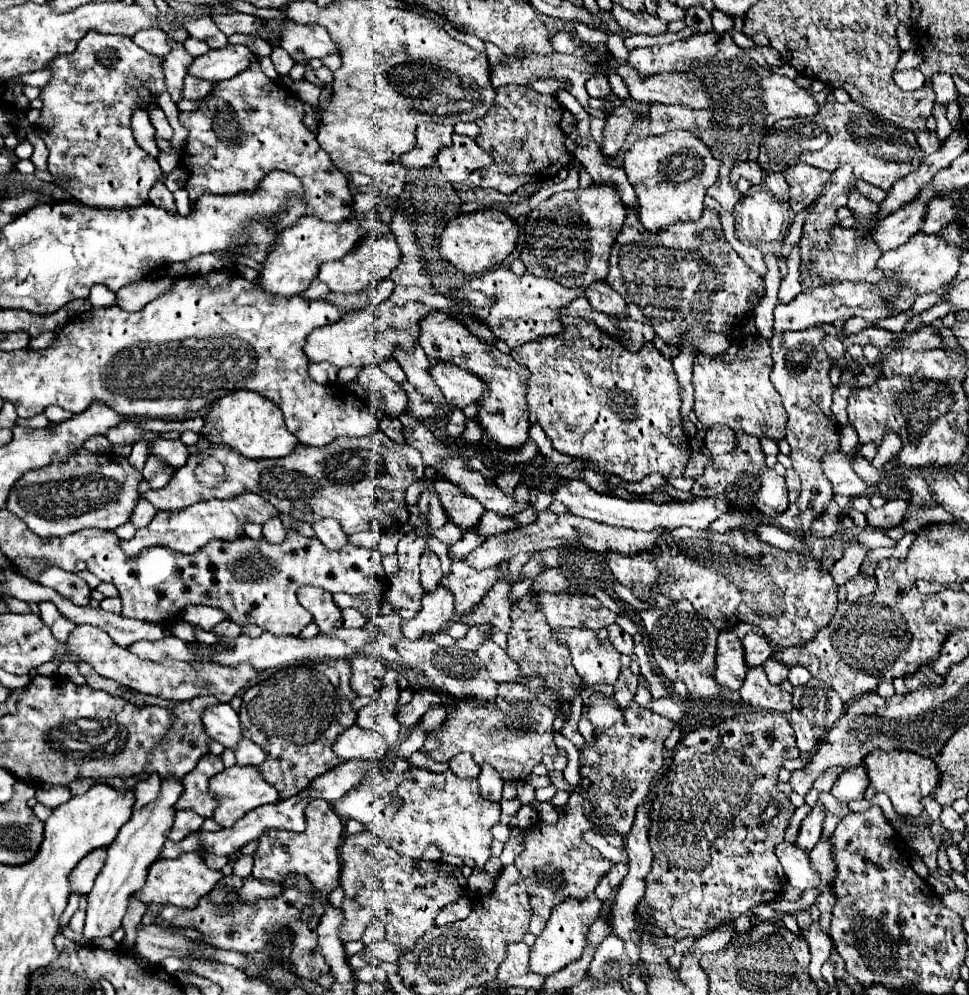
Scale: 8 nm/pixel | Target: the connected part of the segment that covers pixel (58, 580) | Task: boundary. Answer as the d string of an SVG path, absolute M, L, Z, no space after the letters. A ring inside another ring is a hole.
M49 567L39 575L37 581L45 587L55 589L59 595L71 599L75 605L87 605L89 603L91 589L77 573L67 573L59 567Z

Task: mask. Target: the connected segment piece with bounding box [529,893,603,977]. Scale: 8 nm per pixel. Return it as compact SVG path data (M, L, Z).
M591 893L583 901L567 899L559 907L555 907L555 911L551 911L551 917L549 917L543 933L535 939L535 945L531 947L531 959L529 959L531 971L539 973L543 977L549 977L549 975L555 975L557 971L561 971L567 963L579 959L579 955L585 949L587 931L599 919L601 907L603 907L603 901L599 901L595 893Z

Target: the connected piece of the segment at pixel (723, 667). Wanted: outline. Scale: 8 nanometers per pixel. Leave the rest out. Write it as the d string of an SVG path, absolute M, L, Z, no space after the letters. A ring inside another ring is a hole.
M721 631L717 639L717 657L715 657L715 681L721 687L737 691L745 679L745 661L743 645L733 631Z

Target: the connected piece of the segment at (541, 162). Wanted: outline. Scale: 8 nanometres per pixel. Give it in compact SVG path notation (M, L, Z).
M505 85L495 91L495 103L475 121L479 135L475 143L493 155L493 165L473 171L469 181L475 187L491 187L505 195L519 187L553 179L561 169L573 163L577 145L577 119L559 101L549 103L549 95L539 95L523 85Z

